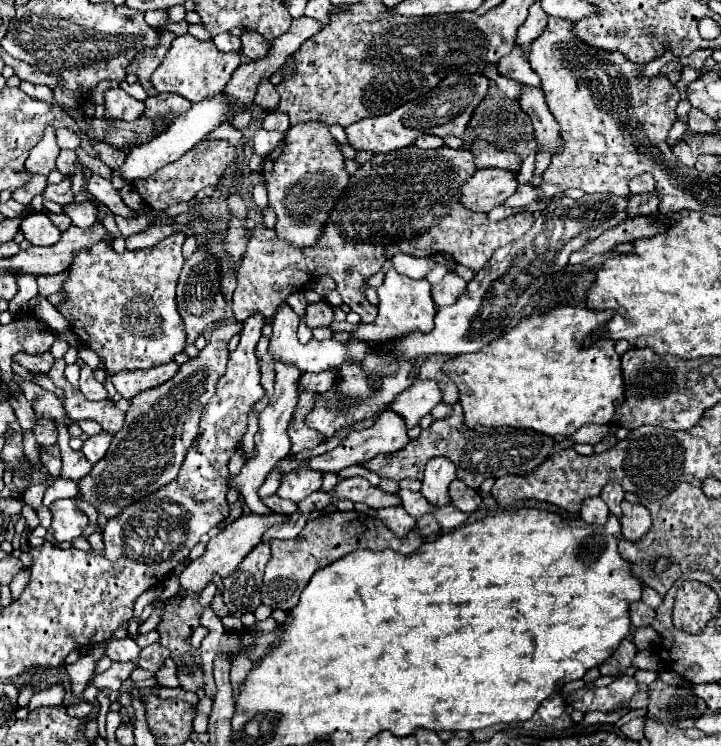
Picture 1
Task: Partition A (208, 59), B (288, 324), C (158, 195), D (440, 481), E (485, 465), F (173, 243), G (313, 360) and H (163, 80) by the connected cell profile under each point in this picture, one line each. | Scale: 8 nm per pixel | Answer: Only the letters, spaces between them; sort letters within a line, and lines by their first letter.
A H
B G
C
D
E
F

